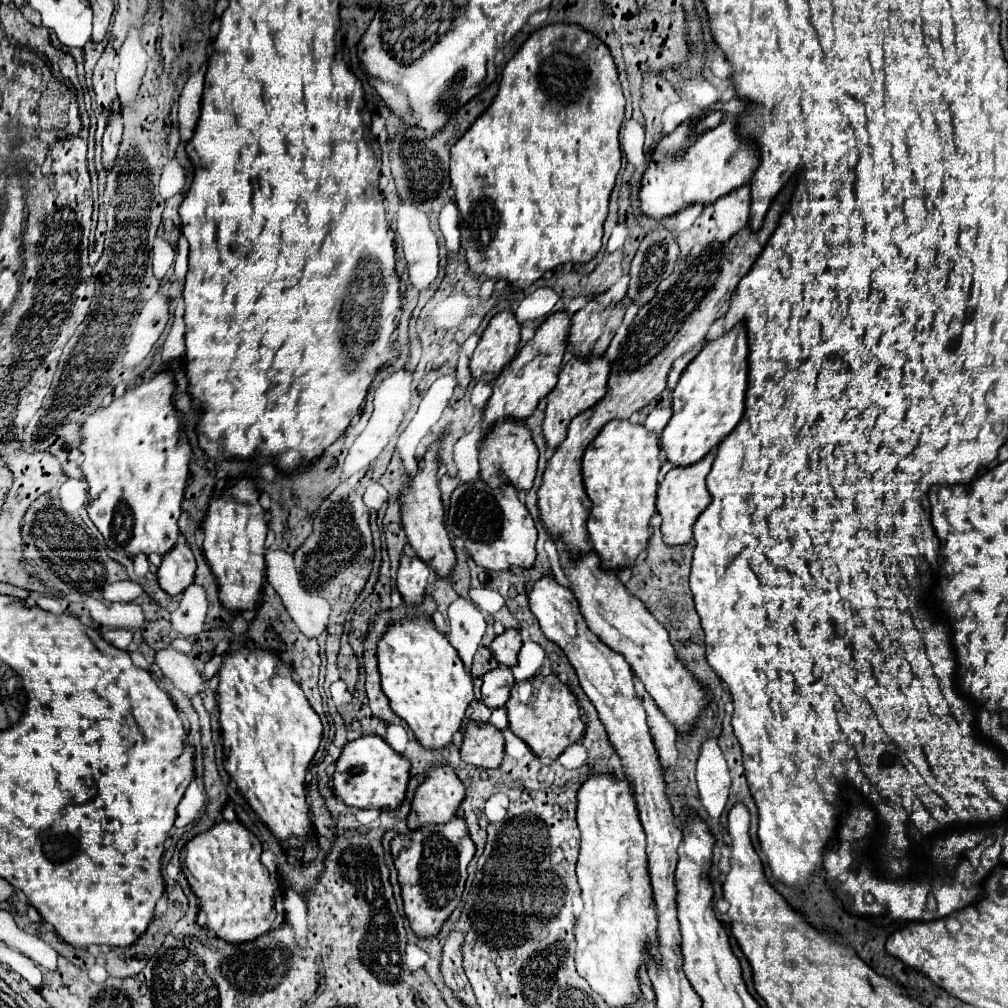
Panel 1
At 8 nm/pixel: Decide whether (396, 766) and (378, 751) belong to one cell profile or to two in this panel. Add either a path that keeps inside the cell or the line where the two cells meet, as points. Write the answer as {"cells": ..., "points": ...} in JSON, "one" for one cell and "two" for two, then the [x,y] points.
{"cells":"one","points":[[387,757]]}

